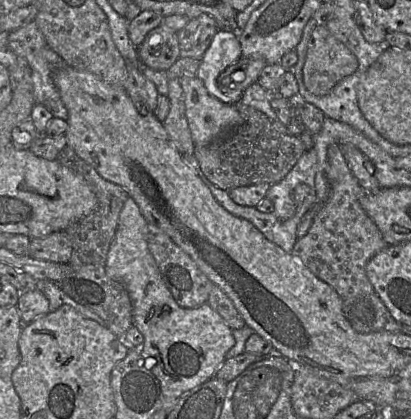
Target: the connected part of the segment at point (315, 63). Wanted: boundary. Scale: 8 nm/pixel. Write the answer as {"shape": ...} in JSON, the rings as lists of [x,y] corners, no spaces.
{"shape":[[[322,24],[311,33],[303,66],[306,89],[316,96],[328,94],[358,66],[355,55]]]}

